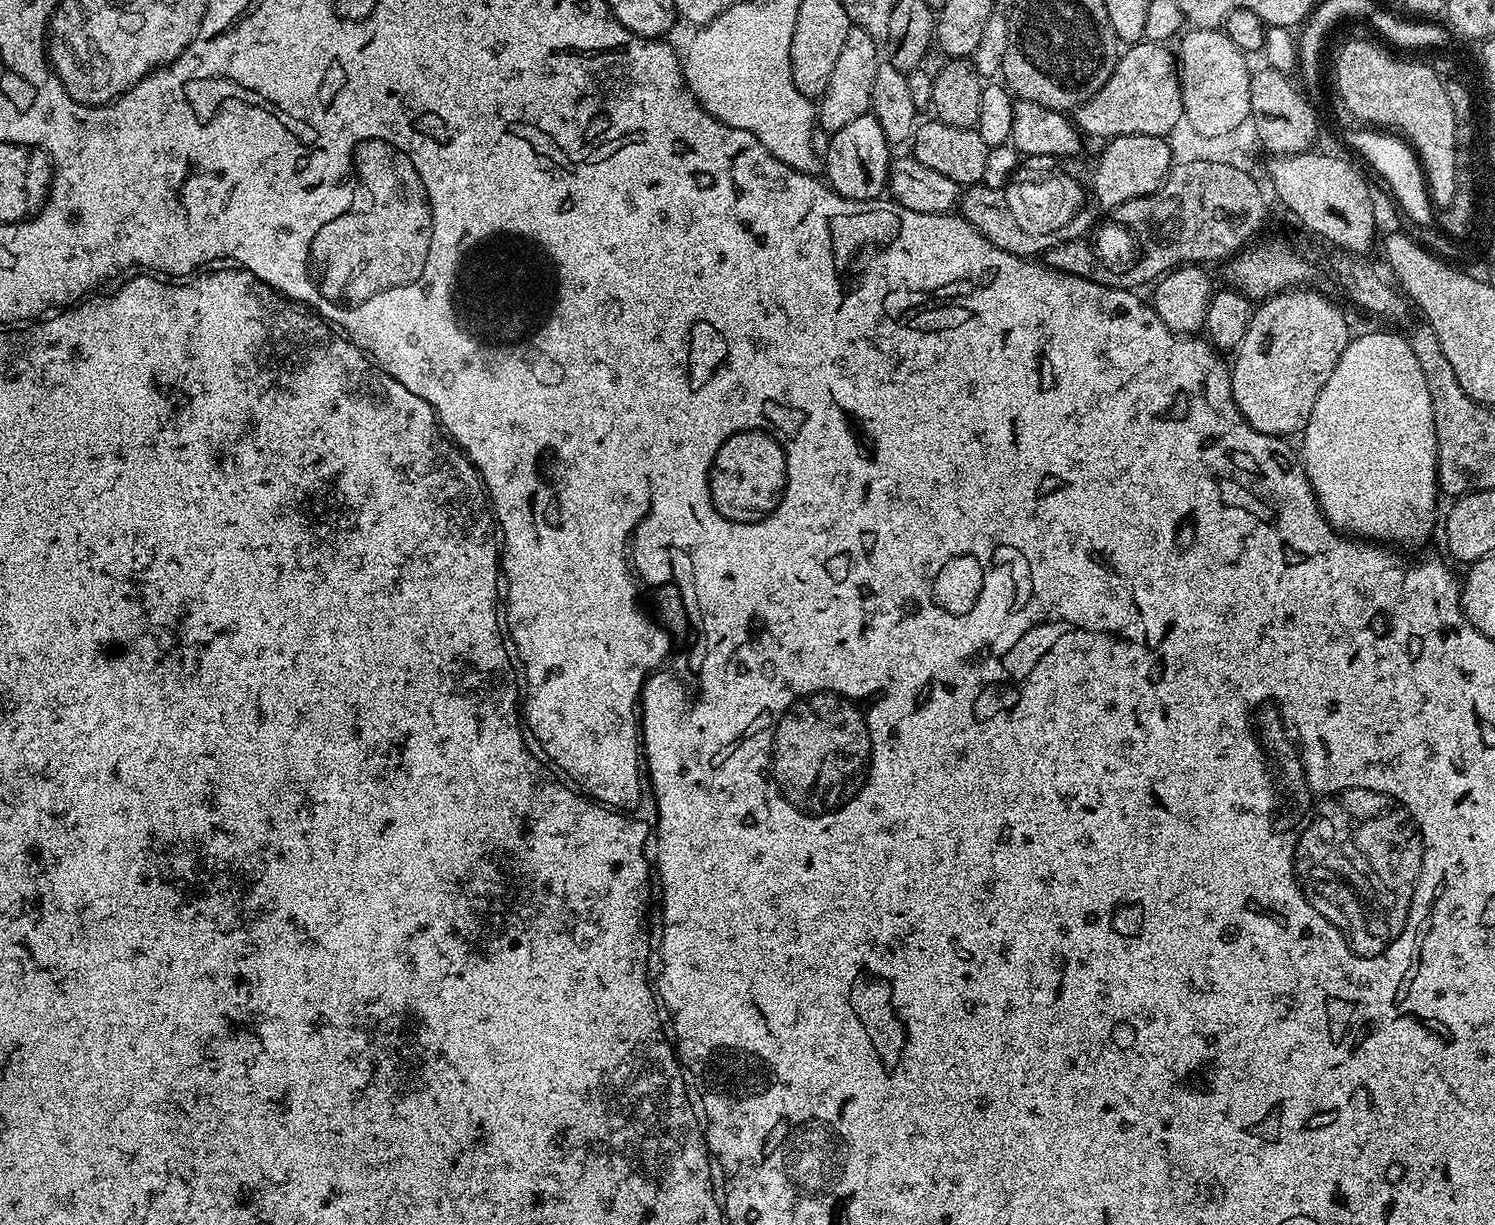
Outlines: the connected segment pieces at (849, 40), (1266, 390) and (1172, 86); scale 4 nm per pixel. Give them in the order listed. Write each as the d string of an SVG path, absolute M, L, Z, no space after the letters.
M853 26L850 34L846 34L846 43L838 54L838 63L830 73L830 82L826 82L826 90L818 98L818 124L824 132L831 134L842 130L842 126L854 122L854 118L869 115L874 90L874 74L878 57L876 57L878 41L866 30Z
M1301 286L1299 288L1289 288L1286 292L1277 292L1268 300L1261 300L1255 305L1252 317L1250 318L1250 326L1246 330L1246 334L1242 338L1242 342L1234 349L1234 357L1236 361L1231 361L1230 375L1232 378L1232 397L1238 406L1238 410L1242 414L1242 418L1254 430L1258 430L1262 434L1270 434L1281 438L1292 438L1292 435L1303 433L1305 426L1310 422L1310 414L1314 410L1314 402L1318 402L1318 394L1322 390L1322 386L1326 386L1326 378L1330 378L1330 374L1334 374L1334 366L1338 366L1338 362L1342 358L1342 354L1346 350L1350 339L1350 331L1348 332L1348 320L1344 317L1344 312L1332 300L1327 300L1320 292L1315 292L1315 287Z
M1141 42L1125 47L1119 53L1114 72L1094 94L1094 98L1087 100L1081 108L1075 109L1074 123L1085 137L1104 136L1111 138L1114 136L1162 136L1167 137L1168 132L1176 128L1176 123L1180 124L1184 110L1182 94L1180 93L1180 75L1177 72L1177 61L1173 53L1167 52L1165 45L1160 42Z

